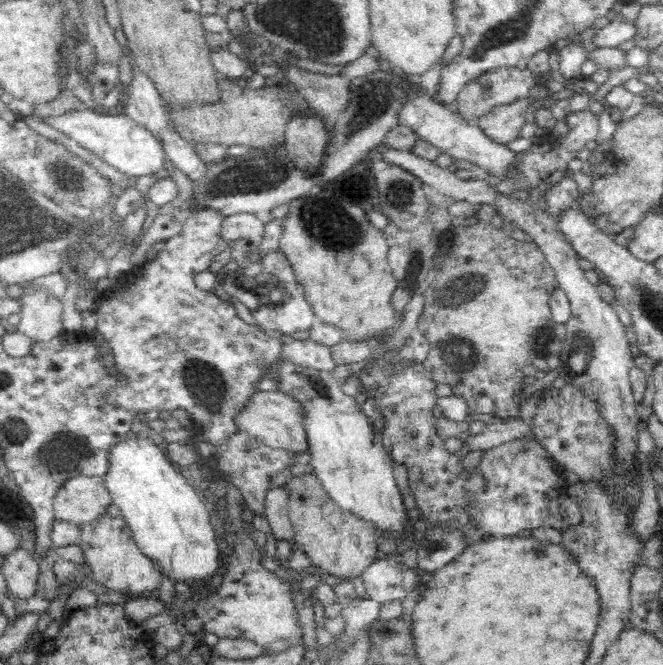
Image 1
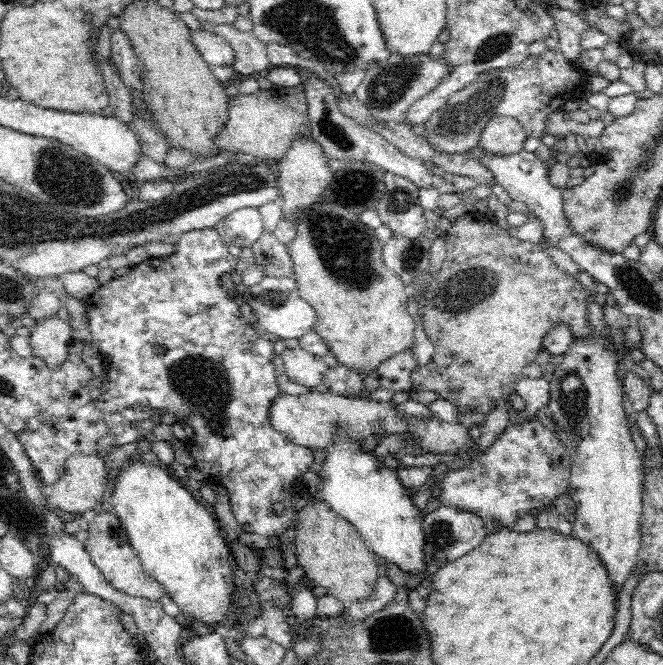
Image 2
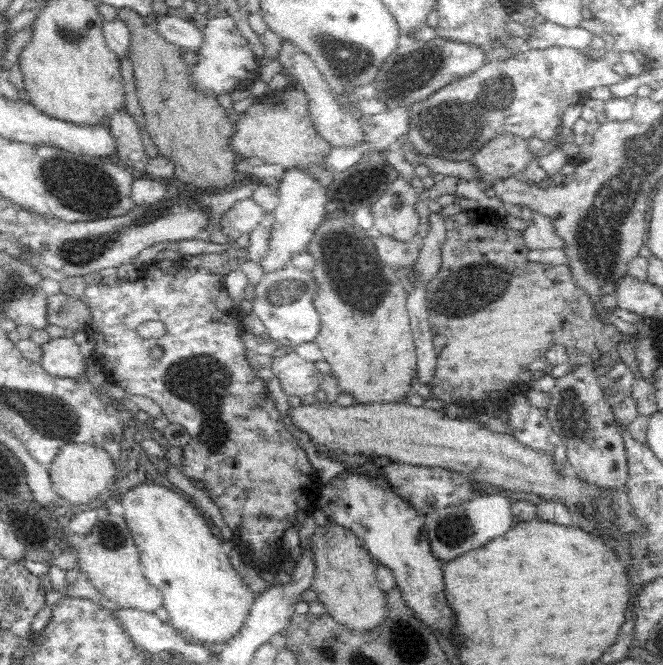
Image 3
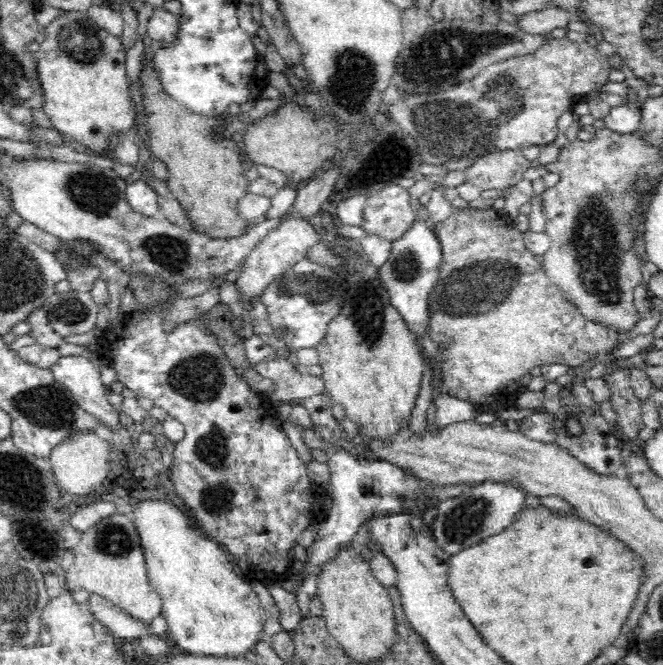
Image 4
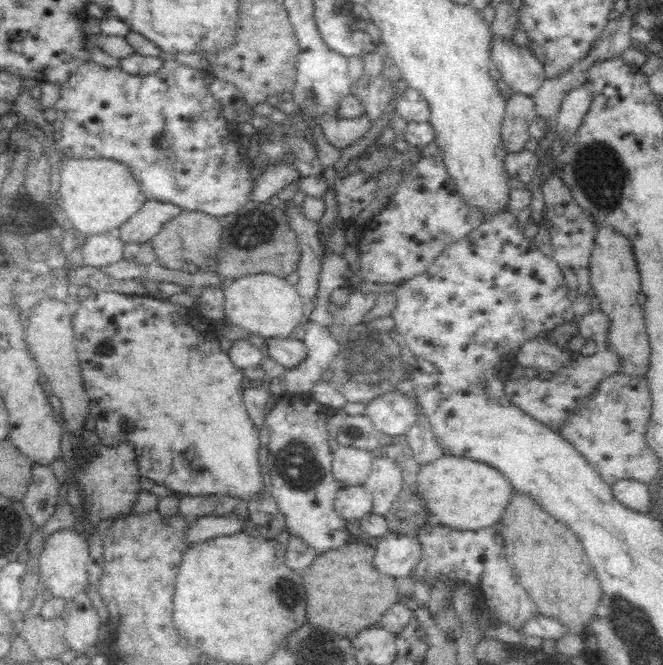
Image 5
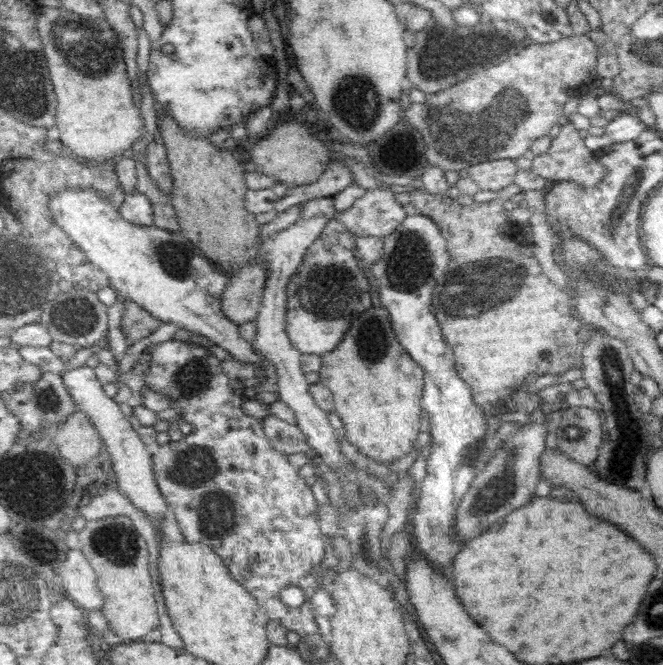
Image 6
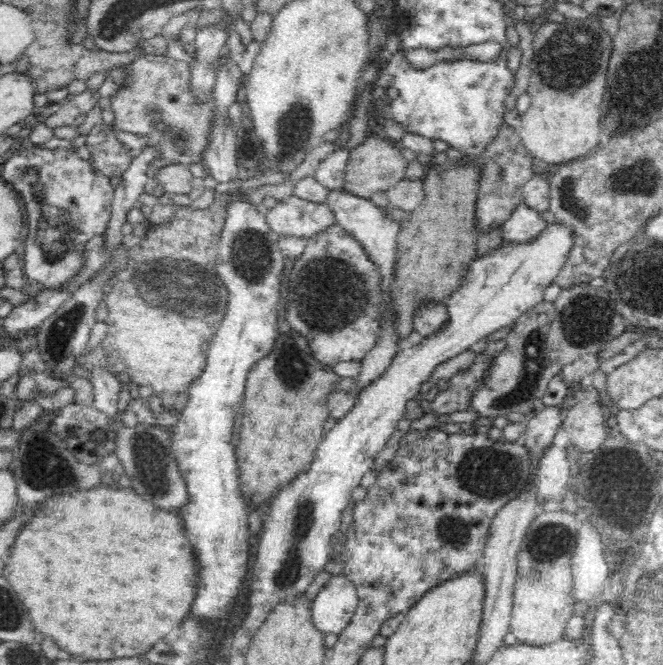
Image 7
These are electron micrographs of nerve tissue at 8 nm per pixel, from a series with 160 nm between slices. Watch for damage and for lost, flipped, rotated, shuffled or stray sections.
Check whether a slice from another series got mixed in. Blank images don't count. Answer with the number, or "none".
5

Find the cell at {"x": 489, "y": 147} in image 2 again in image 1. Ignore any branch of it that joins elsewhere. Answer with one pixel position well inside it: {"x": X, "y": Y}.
{"x": 503, "y": 124}

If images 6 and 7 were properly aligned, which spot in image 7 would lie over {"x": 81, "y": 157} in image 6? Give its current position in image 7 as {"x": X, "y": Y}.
{"x": 581, "y": 157}

